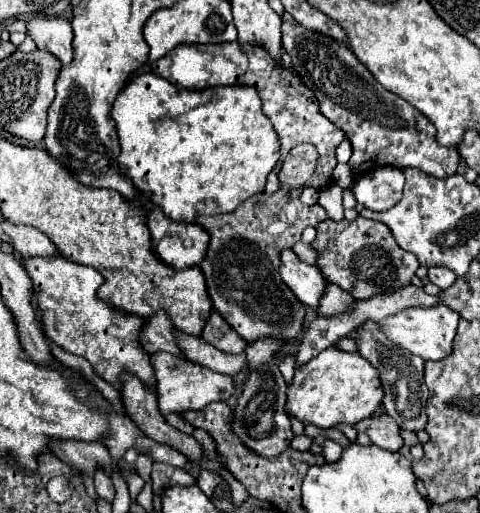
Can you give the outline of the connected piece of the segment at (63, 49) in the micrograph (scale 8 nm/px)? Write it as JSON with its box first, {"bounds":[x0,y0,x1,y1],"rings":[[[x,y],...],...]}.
{"bounds":[27,19,73,65],"rings":[[[31,19],[27,31],[39,49],[53,53],[61,65],[69,65],[73,59],[73,29],[65,19]]]}

